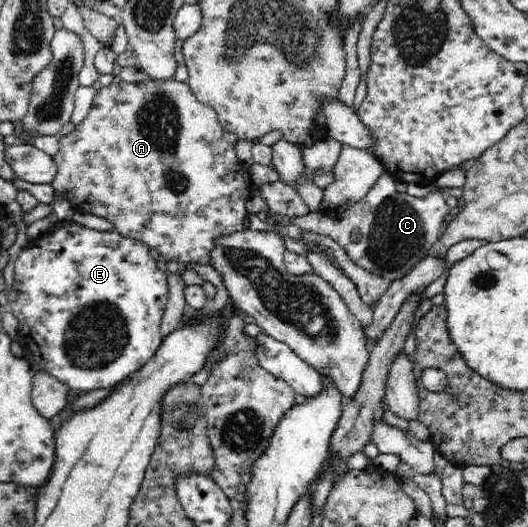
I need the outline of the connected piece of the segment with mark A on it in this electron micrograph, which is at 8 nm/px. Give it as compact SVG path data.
M149 80L143 83L132 84L124 82L103 87L93 97L93 102L87 116L75 129L65 135L59 135L59 150L53 155L57 172L52 185L58 196L70 201L76 212L91 212L96 217L108 219L117 232L124 237L140 241L150 249L156 249L160 258L171 268L182 269L188 264L212 265L212 251L214 251L217 238L224 237L239 231L246 230L244 219L248 216L246 201L250 199L255 188L251 180L248 166L239 161L235 144L224 138L224 129L220 125L218 114L208 104L196 99L188 84L174 80Z

